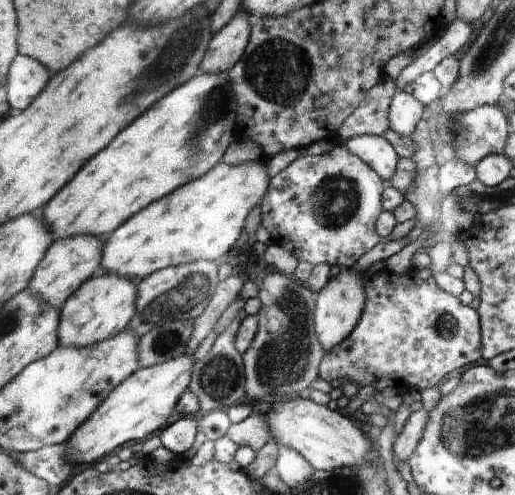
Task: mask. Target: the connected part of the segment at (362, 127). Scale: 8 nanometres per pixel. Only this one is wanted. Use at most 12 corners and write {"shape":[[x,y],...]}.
{"shape":[[385,78],[366,93],[335,137],[383,136],[396,90]]}

